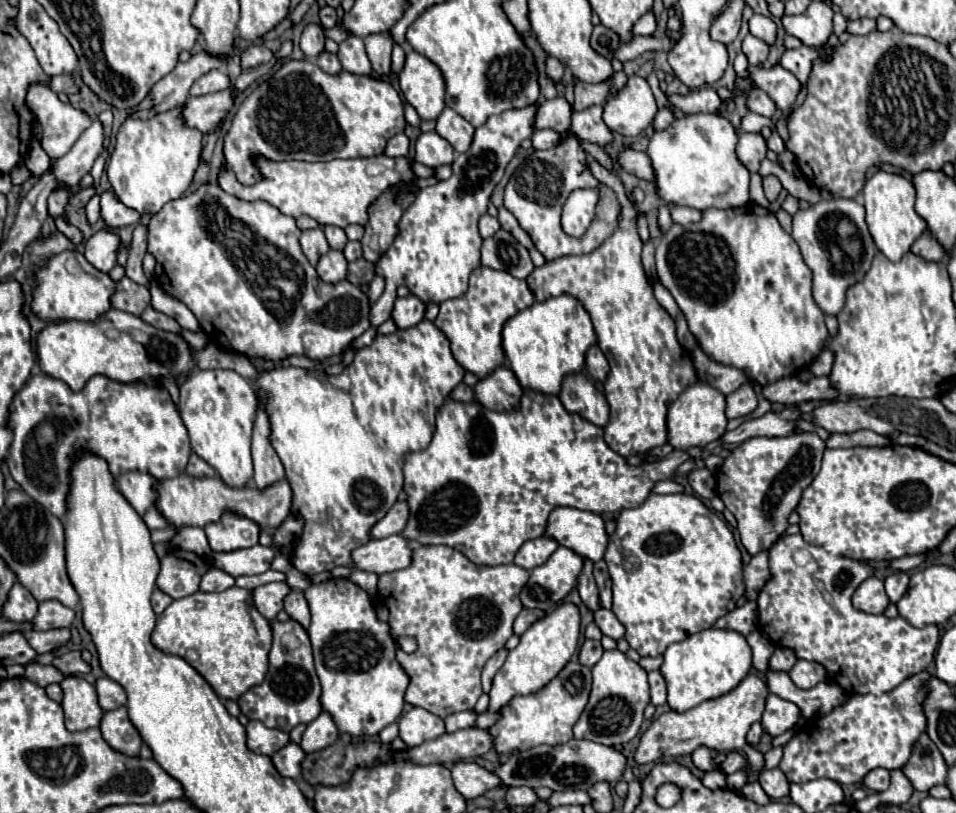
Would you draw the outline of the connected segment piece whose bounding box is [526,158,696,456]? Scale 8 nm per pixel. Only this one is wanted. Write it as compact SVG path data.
M588 158L586 166L598 182L616 192L622 204L618 228L598 250L582 256L560 256L550 260L542 268L534 268L526 282L534 292L536 302L550 296L568 294L574 296L590 314L596 344L610 362L610 372L604 382L606 400L610 406L610 420L604 426L604 440L614 452L634 456L666 444L668 404L676 400L686 386L696 384L696 370L690 354L676 340L674 320L656 302L652 286L644 274L640 260L642 242L636 230L638 214L634 204L628 200L618 176L614 176L594 158Z

